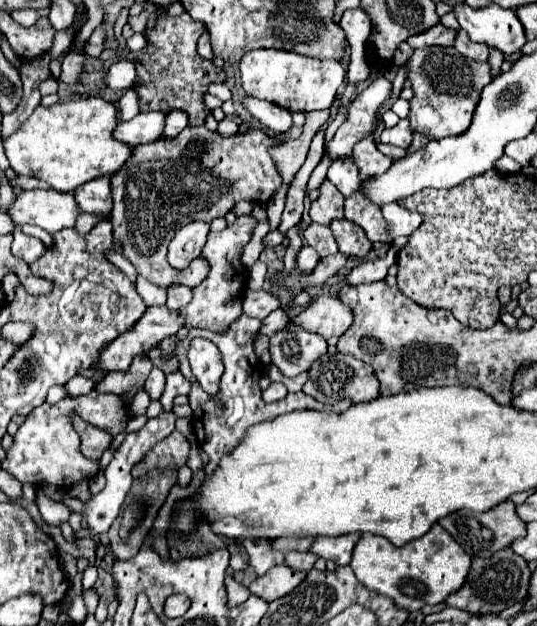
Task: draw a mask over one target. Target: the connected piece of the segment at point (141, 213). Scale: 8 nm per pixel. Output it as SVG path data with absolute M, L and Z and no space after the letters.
M201 125L185 127L175 139L157 139L135 147L125 165L111 175L113 239L121 241L123 257L127 257L135 265L139 275L143 275L157 287L167 289L175 283L183 285L183 271L175 271L165 259L167 245L175 229L195 219L211 223L213 219L229 213L237 201L267 205L267 201L283 185L269 155L269 147L273 145L277 145L277 141L257 129L249 129L245 135L237 133L233 137L223 137L217 131L209 131L205 125Z

